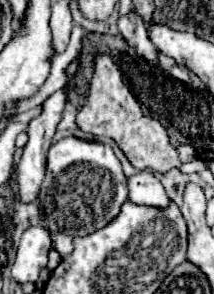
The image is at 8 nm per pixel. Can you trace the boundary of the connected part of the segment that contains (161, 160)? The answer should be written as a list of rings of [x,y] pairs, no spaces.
[[[92,79],[88,99],[84,107],[78,111],[76,125],[86,133],[112,137],[122,149],[122,153],[126,155],[126,159],[132,163],[132,167],[136,167],[138,171],[150,169],[150,171],[166,173],[180,165],[178,151],[170,143],[166,129],[156,119],[144,117],[140,103],[124,85],[122,79],[120,83],[114,79]]]

